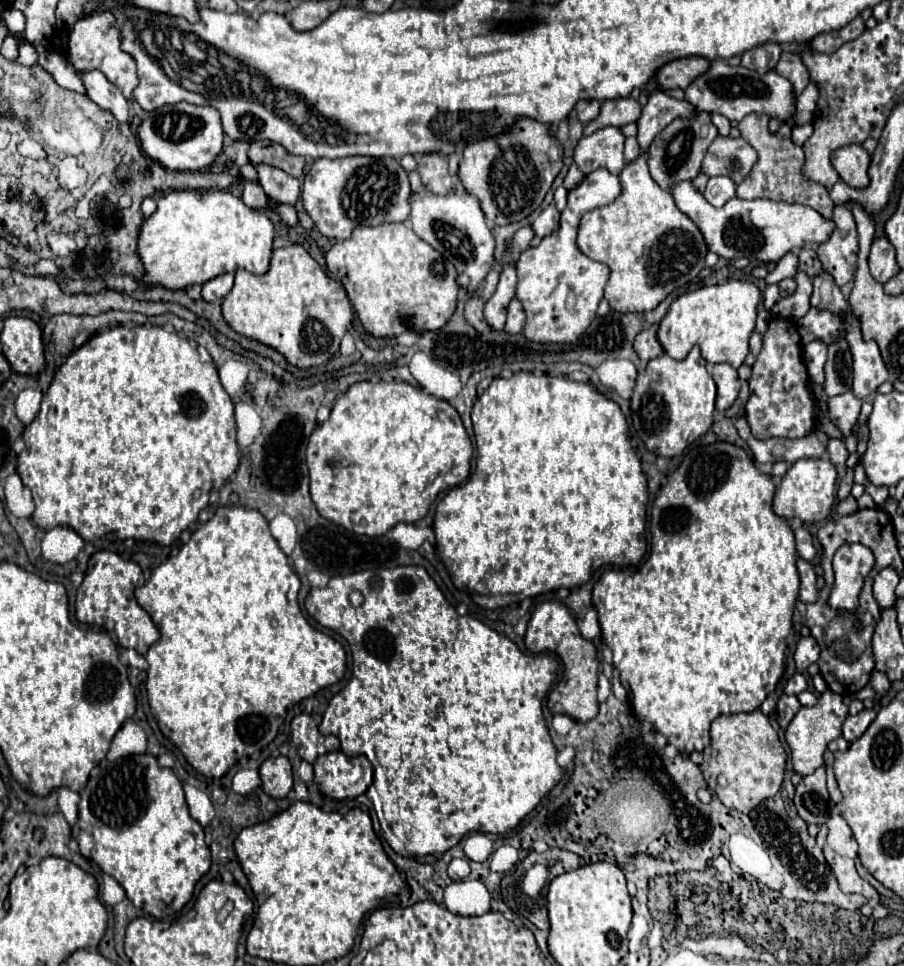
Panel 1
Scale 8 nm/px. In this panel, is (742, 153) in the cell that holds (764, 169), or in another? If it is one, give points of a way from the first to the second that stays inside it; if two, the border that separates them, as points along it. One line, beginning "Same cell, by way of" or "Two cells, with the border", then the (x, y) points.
Two cells, with the border (737, 186), (746, 177), (750, 176), (754, 165), (758, 162), (758, 152), (741, 136)

